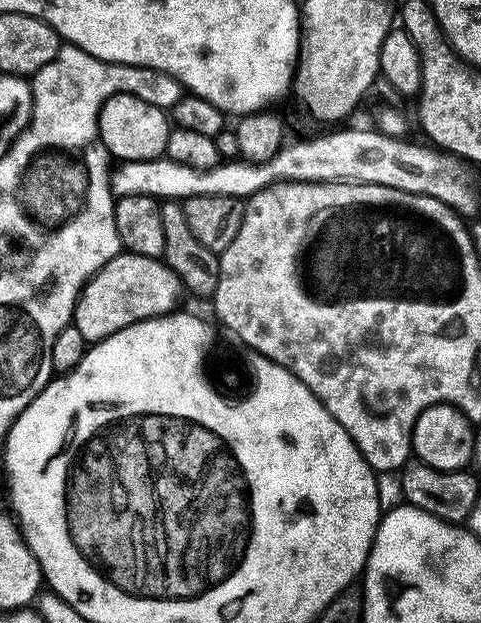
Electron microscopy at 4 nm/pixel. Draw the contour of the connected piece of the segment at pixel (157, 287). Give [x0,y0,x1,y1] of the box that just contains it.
[72,252,183,343]

